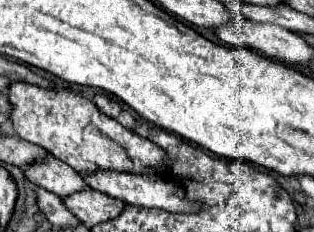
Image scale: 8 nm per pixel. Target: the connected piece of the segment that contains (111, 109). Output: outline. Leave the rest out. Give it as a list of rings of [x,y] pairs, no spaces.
[[[97,94],[97,96],[95,96],[95,104],[97,104],[97,108],[99,108],[103,114],[107,114],[109,118],[117,118],[117,116],[121,114],[119,102],[113,100],[113,98],[107,96],[107,94]]]

